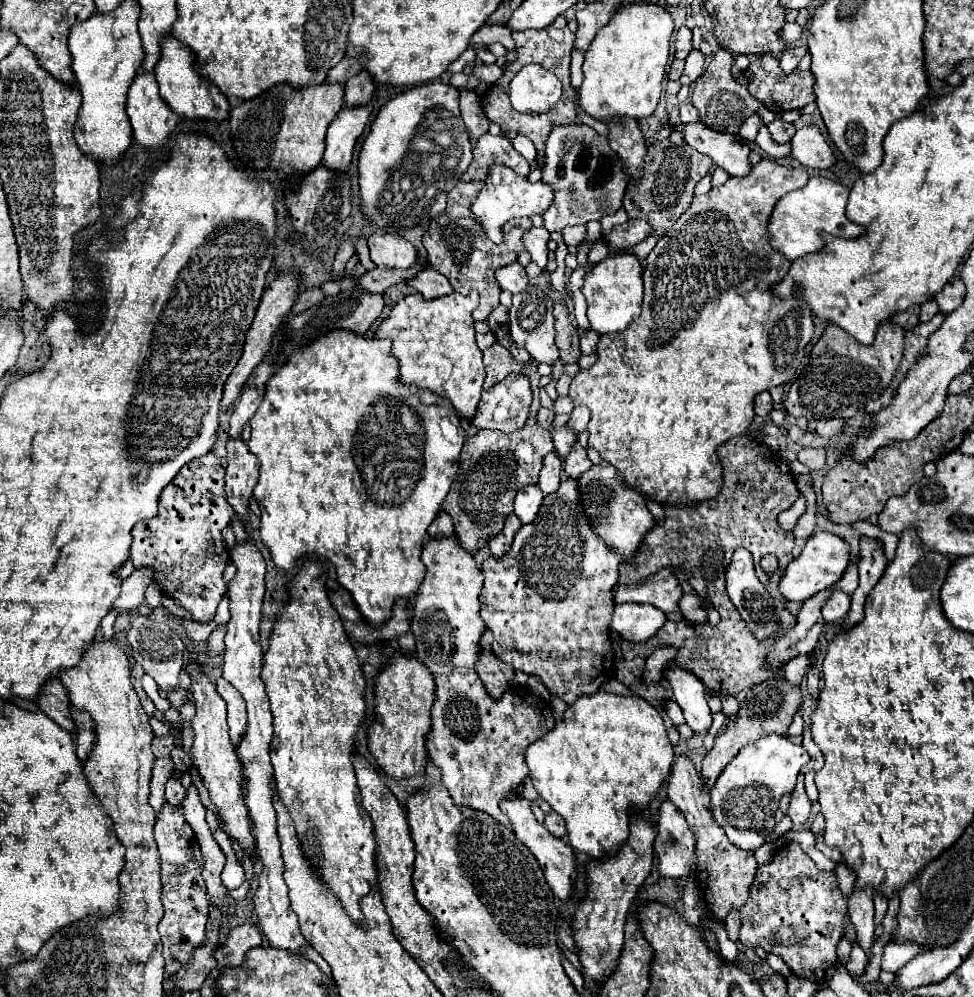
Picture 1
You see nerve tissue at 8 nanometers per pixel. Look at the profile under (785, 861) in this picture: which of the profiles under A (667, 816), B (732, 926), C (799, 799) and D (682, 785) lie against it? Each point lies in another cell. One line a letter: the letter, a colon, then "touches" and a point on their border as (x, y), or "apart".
A: apart
B: touches (740, 925)
C: apart
D: touches (749, 888)

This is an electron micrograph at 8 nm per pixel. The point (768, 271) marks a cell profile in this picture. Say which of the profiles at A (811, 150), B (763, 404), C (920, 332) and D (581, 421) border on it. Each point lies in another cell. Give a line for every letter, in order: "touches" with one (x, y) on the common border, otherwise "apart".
A: touches (806, 168)
B: touches (754, 398)
C: apart
D: touches (589, 410)

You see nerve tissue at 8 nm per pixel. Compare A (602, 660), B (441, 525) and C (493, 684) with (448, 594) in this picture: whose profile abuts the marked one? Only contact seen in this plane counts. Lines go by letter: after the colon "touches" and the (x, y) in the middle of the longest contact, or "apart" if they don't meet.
A: touches (479, 600)
B: touches (441, 537)
C: touches (479, 648)

